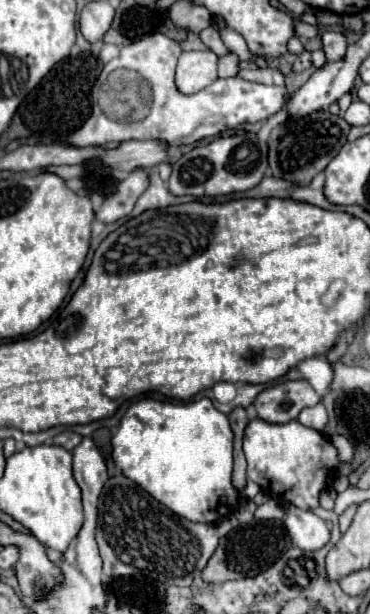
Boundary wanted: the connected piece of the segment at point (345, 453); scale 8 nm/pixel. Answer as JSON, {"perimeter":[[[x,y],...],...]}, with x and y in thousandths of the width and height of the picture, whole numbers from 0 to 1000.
{"perimeter":[[[905,707],[905,710],[895,713],[895,720],[900,720],[900,726],[905,726],[911,736],[916,736],[916,749],[922,749],[922,756],[943,759],[943,756],[954,752],[954,726],[943,723],[943,717],[927,713],[927,710],[916,710],[916,707]]]}

